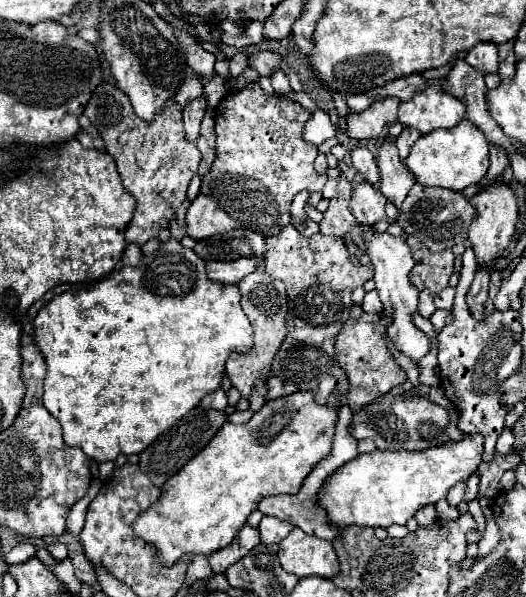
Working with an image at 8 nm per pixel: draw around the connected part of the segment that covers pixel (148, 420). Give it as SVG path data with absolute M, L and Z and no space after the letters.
M173 238L169 242L161 242L161 246L155 254L143 256L141 266L137 266L137 268L123 266L121 270L115 270L111 276L99 280L91 288L81 288L81 290L56 295L49 304L45 304L39 310L33 324L35 324L35 340L37 340L39 350L45 358L45 362L47 362L43 404L61 422L65 444L83 448L83 452L95 462L115 460L119 454L139 454L139 452L143 452L161 432L171 428L181 416L185 416L191 408L195 408L197 402L205 394L209 394L209 392L213 392L221 386L221 378L225 374L225 362L233 352L247 354L253 346L251 324L249 324L249 320L247 320L247 316L245 316L245 312L239 304L239 288L237 286L227 286L227 284L217 284L215 280L209 280L207 272L205 272L205 262L193 250L183 248Z

